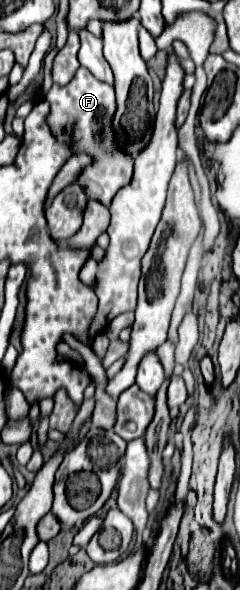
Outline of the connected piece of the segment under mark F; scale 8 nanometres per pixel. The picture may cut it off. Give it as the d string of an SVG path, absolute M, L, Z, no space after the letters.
M78 68L76 76L70 80L68 86L52 86L48 92L50 114L48 114L48 126L52 128L52 134L56 140L66 140L72 148L72 154L88 154L90 164L82 170L76 184L82 186L84 194L88 198L100 200L104 206L112 202L112 196L132 180L132 166L134 158L120 150L116 146L116 140L112 136L112 118L116 112L116 96L114 88L108 88L108 84L100 84L86 68Z

